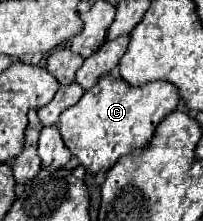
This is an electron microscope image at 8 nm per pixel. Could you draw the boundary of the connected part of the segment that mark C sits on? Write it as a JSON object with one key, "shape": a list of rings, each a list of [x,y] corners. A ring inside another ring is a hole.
{"shape":[[[109,72],[103,74],[99,78],[99,82],[87,90],[81,100],[67,108],[63,114],[61,114],[61,120],[59,120],[59,130],[61,130],[61,136],[65,140],[65,144],[69,146],[71,154],[79,158],[79,162],[89,170],[89,172],[99,172],[99,170],[109,170],[121,156],[129,154],[131,150],[135,148],[143,148],[149,138],[153,136],[155,132],[155,126],[169,114],[177,108],[179,104],[179,88],[171,86],[171,82],[147,82],[145,86],[127,86],[127,82],[123,82],[123,78],[113,78]]]}

